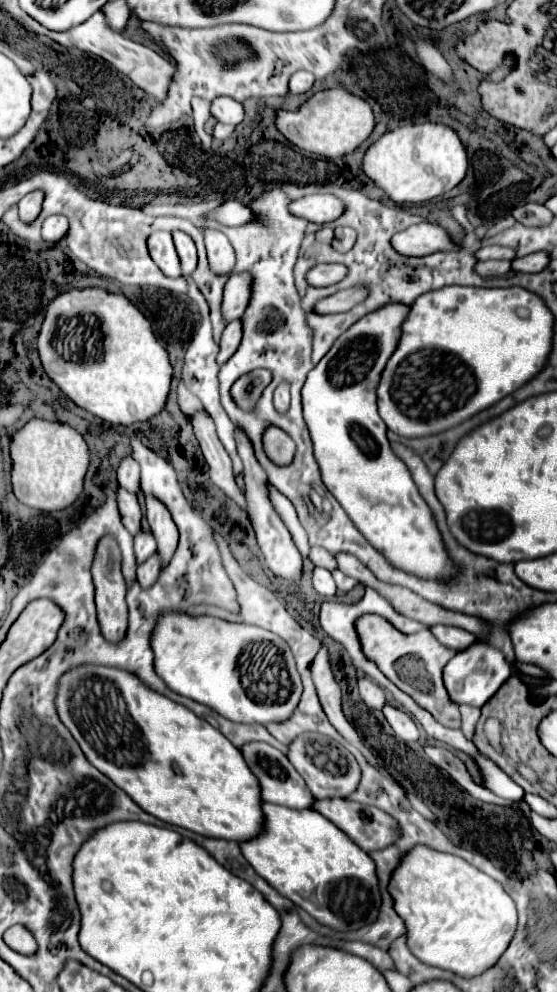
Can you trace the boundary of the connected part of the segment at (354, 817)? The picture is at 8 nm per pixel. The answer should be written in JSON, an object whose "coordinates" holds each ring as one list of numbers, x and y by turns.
{"coordinates":[[313,799,311,809,321,813,323,817,327,817,333,825,337,825,355,845,359,845,363,851,375,851,375,849,383,849,387,845,391,845,397,837,399,837,399,827,395,825,395,819,391,819,391,815,379,811,377,807,369,807,369,805,361,805,349,799]]}

